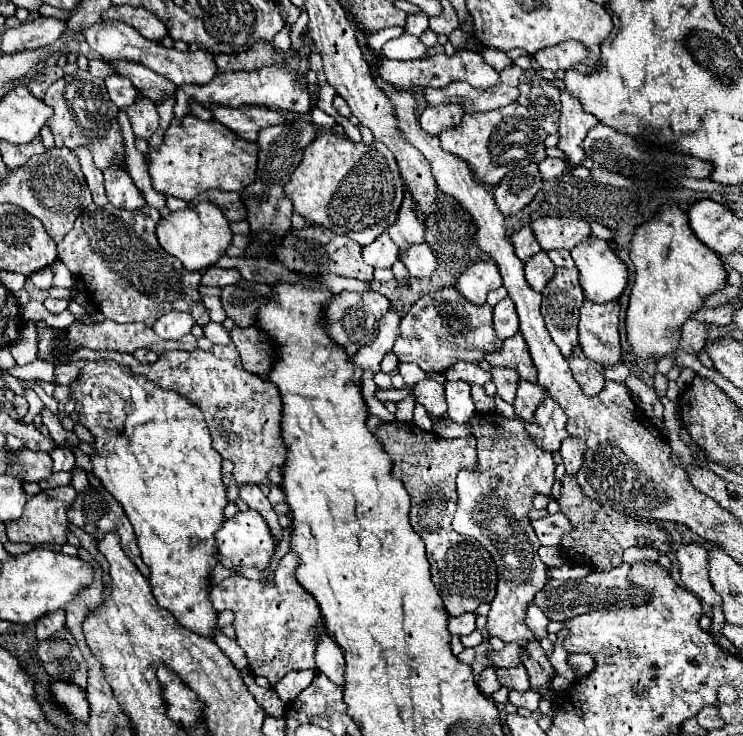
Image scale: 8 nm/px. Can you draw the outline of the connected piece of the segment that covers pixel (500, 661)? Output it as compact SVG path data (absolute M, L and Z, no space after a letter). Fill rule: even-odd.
M509 642L509 644L505 644L505 648L499 650L499 652L487 652L487 658L489 658L491 664L497 666L497 668L509 668L509 666L515 666L515 664L521 662L519 652L521 652L521 648L519 648L515 642Z

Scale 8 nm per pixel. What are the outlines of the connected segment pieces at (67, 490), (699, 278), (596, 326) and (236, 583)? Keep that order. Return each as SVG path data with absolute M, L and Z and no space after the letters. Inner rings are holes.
M59 486L53 490L43 490L31 500L27 500L23 508L23 516L15 522L7 524L7 536L11 542L27 542L31 546L41 546L41 544L57 544L63 546L67 542L67 530L69 530L69 520L67 520L67 508L69 502L75 498L75 490L71 486Z
M663 204L651 220L637 226L629 244L629 258L635 266L635 282L625 316L629 344L641 358L671 354L679 348L679 326L701 308L701 300L725 286L725 266L693 234L687 214L677 204Z
M583 302L579 320L579 346L587 358L601 364L603 368L619 364L621 344L619 344L619 304L593 304Z
M287 552L277 566L273 586L261 586L257 580L231 574L209 594L209 600L217 612L231 610L235 614L233 626L237 644L247 654L249 670L265 676L271 684L277 684L291 670L313 670L313 626L317 626L317 630L325 630L325 626L321 626L321 616L313 596L301 590L293 578L295 568L297 556Z

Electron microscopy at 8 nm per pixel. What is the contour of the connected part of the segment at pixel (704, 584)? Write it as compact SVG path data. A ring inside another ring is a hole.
M693 542L679 544L679 548L675 550L675 558L677 558L679 572L681 572L681 584L691 594L695 594L703 604L707 604L707 606L721 604L721 596L713 590L707 568L705 568L707 550Z

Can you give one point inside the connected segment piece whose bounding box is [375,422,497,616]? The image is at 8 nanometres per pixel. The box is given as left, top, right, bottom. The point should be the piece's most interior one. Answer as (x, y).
(461, 569)

